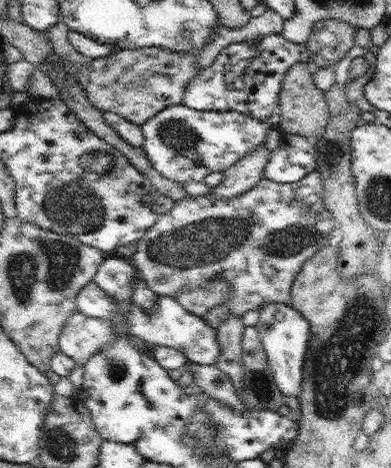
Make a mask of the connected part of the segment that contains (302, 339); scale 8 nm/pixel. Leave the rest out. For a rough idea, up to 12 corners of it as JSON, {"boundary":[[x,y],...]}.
{"boundary":[[261,307],[255,327],[279,391],[299,398],[309,321]]}

